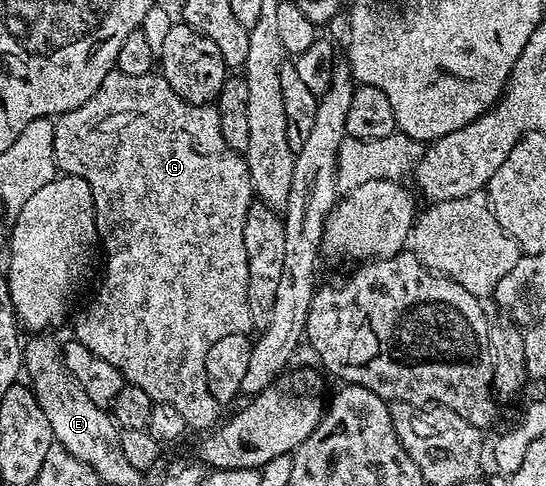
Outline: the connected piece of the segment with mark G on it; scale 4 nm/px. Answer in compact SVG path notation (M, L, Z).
M114 70L110 74L106 74L106 78L102 78L100 89L90 98L86 98L86 102L82 102L82 106L78 106L69 112L63 112L60 116L55 117L54 123L56 126L54 130L54 158L56 159L57 169L61 173L69 176L82 178L90 186L90 190L94 194L94 206L96 207L96 234L102 248L108 251L108 261L104 264L104 281L101 282L100 289L97 290L96 297L92 300L92 305L77 318L74 339L82 342L82 346L86 346L86 350L90 350L90 354L98 354L98 358L103 358L106 362L110 362L110 366L117 368L127 383L146 390L146 394L150 394L153 402L170 402L170 406L176 407L186 417L189 429L204 428L203 430L208 430L213 426L219 425L222 420L222 415L220 416L222 405L216 401L214 394L210 394L210 386L206 386L206 354L210 350L210 346L214 342L218 342L218 338L226 338L226 334L234 334L235 332L248 334L253 331L252 319L250 318L250 302L246 298L246 294L248 293L248 263L246 262L244 227L246 226L248 208L254 202L254 193L252 191L252 183L250 182L250 174L248 173L247 159L230 146L226 146L226 138L222 138L222 122L218 122L218 110L216 109L215 103L191 104L182 98L178 98L178 94L174 94L174 90L170 90L170 82L166 82L163 75L160 74L135 76L134 74L122 74Z

